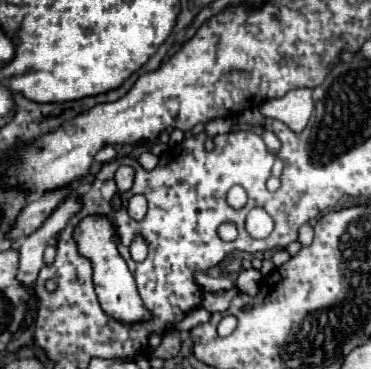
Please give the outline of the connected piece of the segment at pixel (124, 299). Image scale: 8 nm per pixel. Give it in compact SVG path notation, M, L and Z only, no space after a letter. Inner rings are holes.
M84 218L80 226L76 228L76 242L80 248L80 254L92 260L94 266L94 286L98 300L106 314L120 322L138 322L148 320L148 310L144 310L144 304L140 302L138 290L134 286L134 278L126 266L126 262L120 258L116 250L116 232L112 230L112 224L106 218Z

